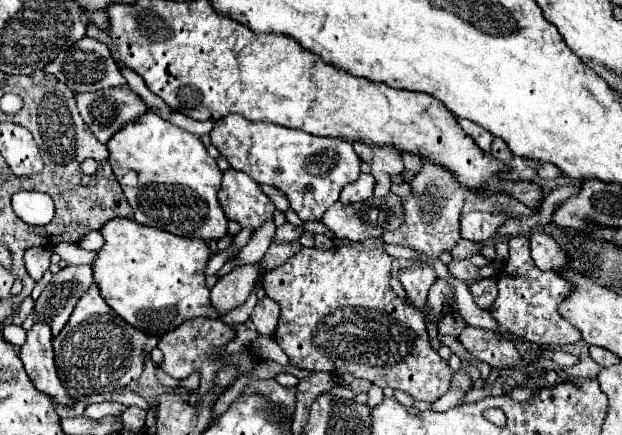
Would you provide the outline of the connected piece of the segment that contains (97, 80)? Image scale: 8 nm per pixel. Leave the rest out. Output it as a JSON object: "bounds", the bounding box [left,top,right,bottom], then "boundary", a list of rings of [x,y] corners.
{"bounds":[45,37,125,93],"boundary":[[[83,37],[81,41],[71,45],[71,49],[59,53],[57,59],[45,67],[45,71],[55,75],[67,87],[71,87],[73,93],[101,91],[101,89],[107,89],[107,87],[125,85],[125,79],[123,79],[119,67],[115,65],[115,61],[111,59],[111,53],[109,53],[107,45],[101,43],[99,39],[91,39],[91,37]]]}

